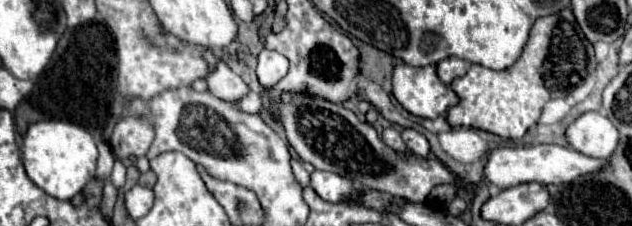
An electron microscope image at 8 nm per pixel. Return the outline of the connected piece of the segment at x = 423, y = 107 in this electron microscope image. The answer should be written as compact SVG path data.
M396 65L392 75L392 93L406 111L426 119L436 119L460 101L458 95L438 79L436 67L432 65Z

